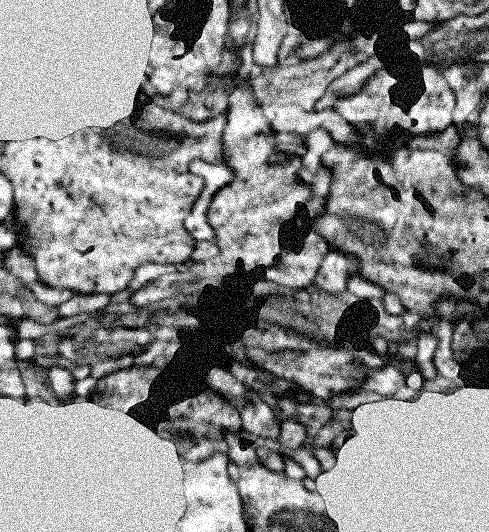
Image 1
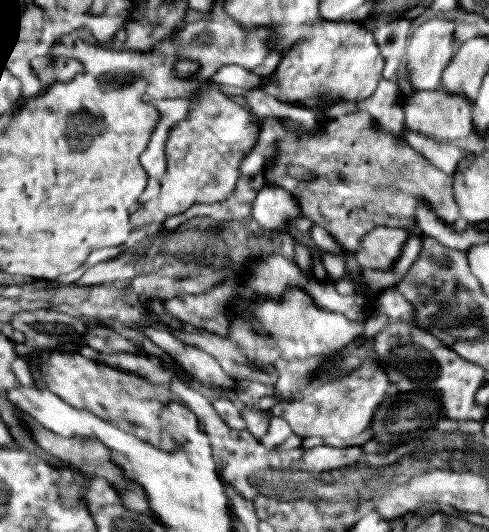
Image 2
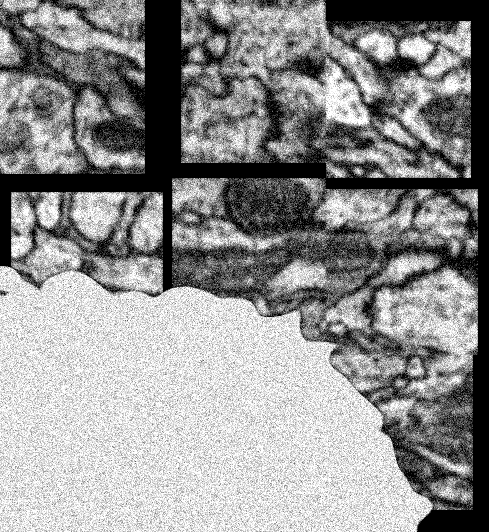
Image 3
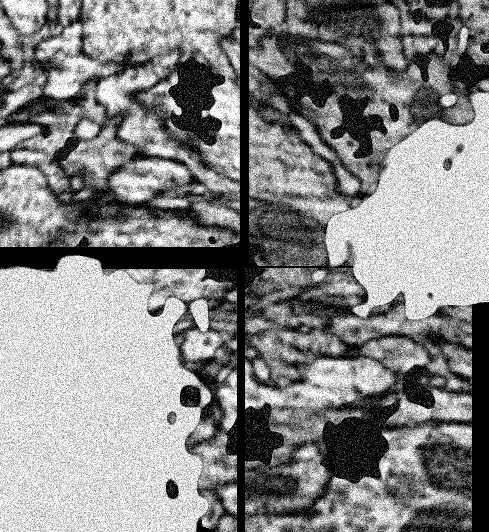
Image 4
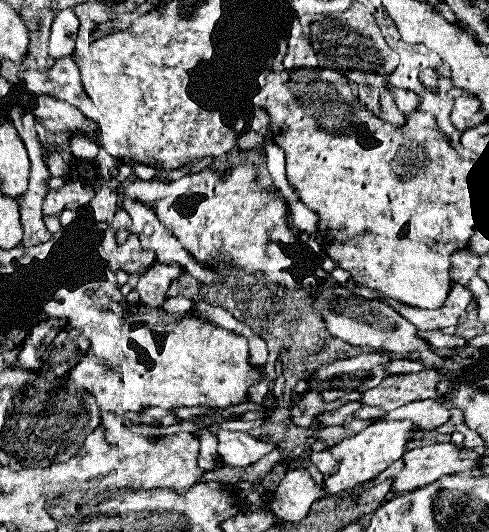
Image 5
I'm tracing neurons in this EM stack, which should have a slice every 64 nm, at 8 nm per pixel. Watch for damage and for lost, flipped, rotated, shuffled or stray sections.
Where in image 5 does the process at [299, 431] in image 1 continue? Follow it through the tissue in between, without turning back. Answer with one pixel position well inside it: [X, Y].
[156, 416]

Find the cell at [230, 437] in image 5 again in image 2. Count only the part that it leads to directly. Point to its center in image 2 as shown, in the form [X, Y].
[227, 411]

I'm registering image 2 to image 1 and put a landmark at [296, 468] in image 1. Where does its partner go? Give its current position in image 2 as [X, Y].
[254, 429]

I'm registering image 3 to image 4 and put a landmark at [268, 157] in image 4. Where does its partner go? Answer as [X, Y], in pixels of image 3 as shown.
[216, 145]

